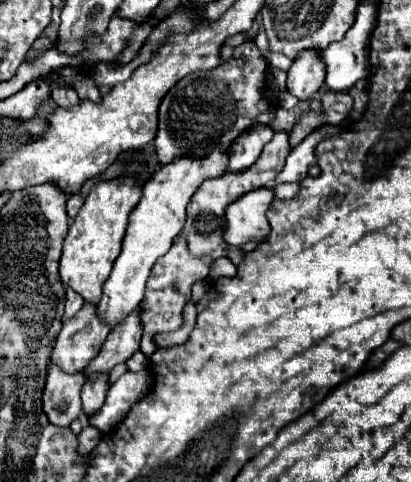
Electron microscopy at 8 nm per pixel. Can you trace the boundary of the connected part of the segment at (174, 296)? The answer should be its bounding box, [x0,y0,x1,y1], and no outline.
[141,130,291,356]

